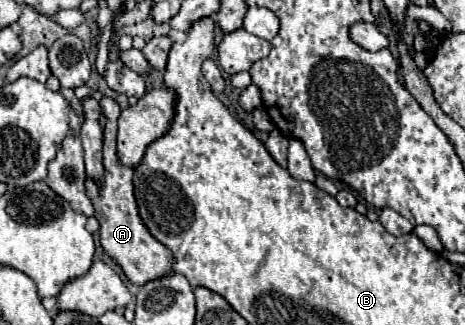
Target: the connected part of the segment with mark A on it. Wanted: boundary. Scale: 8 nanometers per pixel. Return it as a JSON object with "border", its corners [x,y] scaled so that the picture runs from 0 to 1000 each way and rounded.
{"border":[[[222,295],[222,308],[213,314],[226,357],[234,363],[230,388],[226,388],[226,443],[222,443],[222,511],[226,511],[226,542],[222,542],[222,560],[217,572],[200,572],[200,560],[183,560],[187,572],[187,603],[196,609],[200,634],[204,634],[204,671],[213,677],[217,702],[213,702],[213,720],[217,720],[217,757],[226,763],[226,775],[247,794],[256,806],[256,818],[265,825],[269,849],[303,880],[320,862],[333,862],[333,855],[346,855],[355,843],[368,837],[368,806],[372,806],[372,788],[368,775],[346,751],[338,745],[320,708],[312,708],[299,658],[295,658],[295,628],[290,628],[290,609],[286,609],[286,517],[273,517],[273,511],[260,511],[252,498],[252,474],[247,474],[247,412],[252,412],[252,363],[256,363],[256,320],[243,308],[243,302],[230,302]]]}

